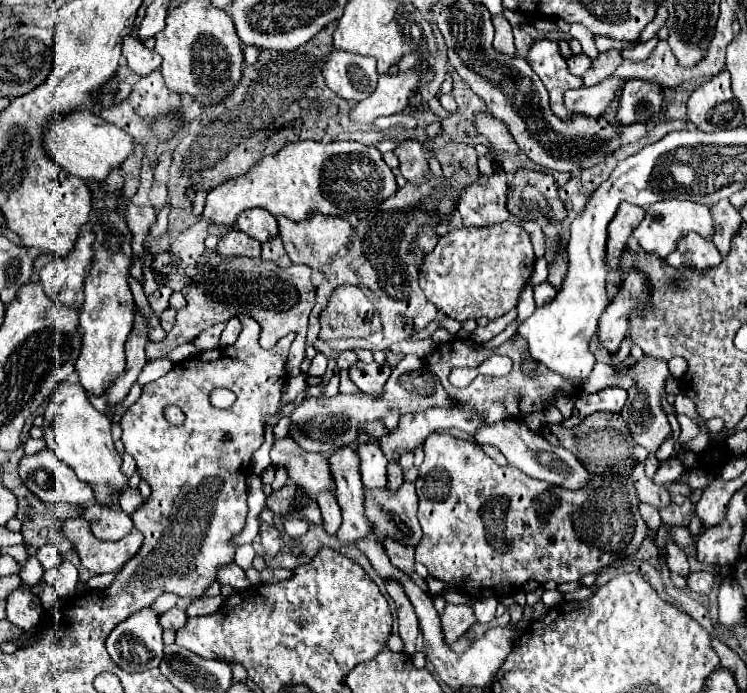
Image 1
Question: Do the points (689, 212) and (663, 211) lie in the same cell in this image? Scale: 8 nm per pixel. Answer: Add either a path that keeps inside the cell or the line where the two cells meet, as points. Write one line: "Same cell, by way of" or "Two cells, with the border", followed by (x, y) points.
Same cell, by way of (676, 210)

